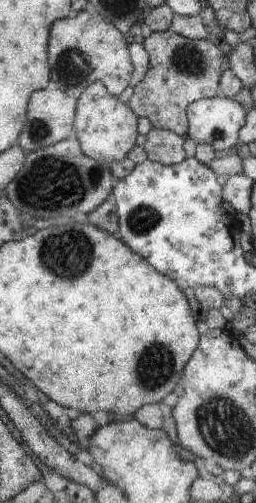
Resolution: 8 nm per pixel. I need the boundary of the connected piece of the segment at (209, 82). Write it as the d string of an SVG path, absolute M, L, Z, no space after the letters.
M170 30L152 32L146 39L140 40L140 43L148 56L147 71L141 81L132 88L133 94L127 105L137 117L145 117L151 128L171 131L183 139L188 129L186 108L199 99L220 96L218 80L222 71L221 62L225 59L224 47L214 41L189 40Z

